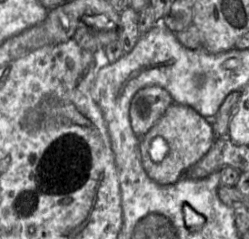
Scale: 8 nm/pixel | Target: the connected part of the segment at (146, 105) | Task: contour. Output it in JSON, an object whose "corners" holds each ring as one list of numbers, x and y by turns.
{"corners":[[151,86,137,91,129,109,130,124,135,135,142,138,173,103,169,92,162,87]]}

